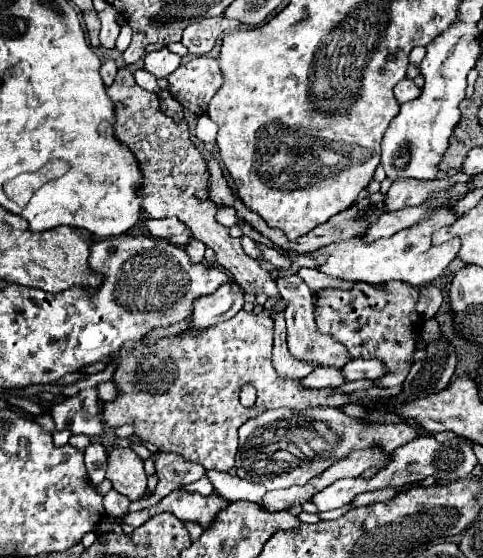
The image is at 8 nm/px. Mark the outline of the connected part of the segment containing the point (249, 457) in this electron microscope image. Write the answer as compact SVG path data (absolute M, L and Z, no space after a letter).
M275 408L247 420L239 428L235 468L239 478L263 484L267 490L279 490L309 482L353 450L377 446L385 454L391 454L395 448L415 438L417 430L407 422L399 422L395 426L365 424L359 418L347 416L339 408Z

